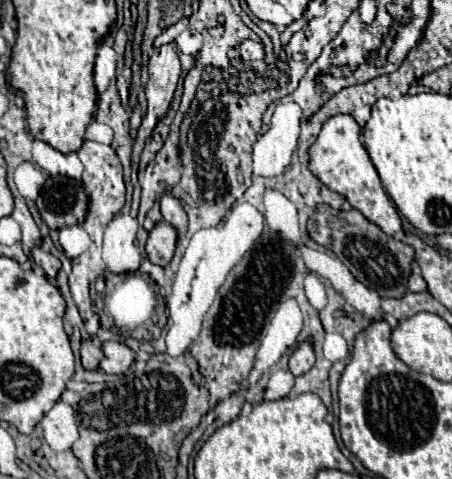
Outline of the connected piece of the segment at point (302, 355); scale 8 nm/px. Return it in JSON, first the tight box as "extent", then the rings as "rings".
{"extent":[290,339,316,375],"rings":[[[306,339],[306,341],[298,343],[298,347],[294,349],[294,353],[290,355],[290,371],[294,375],[302,375],[302,373],[306,373],[306,371],[312,369],[314,359],[316,359],[316,355],[314,355],[312,341]]]}

